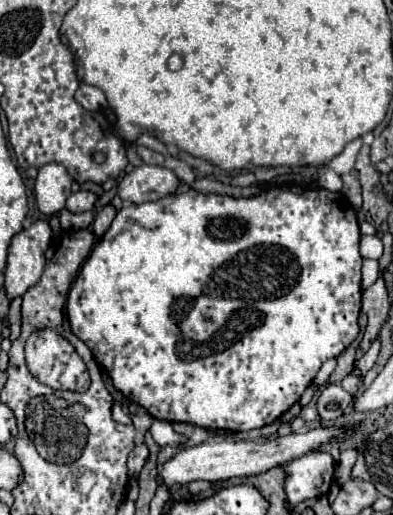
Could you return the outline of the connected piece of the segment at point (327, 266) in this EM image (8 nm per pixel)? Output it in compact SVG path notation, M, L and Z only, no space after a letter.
M291 189L291 199L275 199L275 201L267 201L267 197L249 197L249 199L233 199L233 197L221 197L221 195L203 195L197 191L185 191L179 195L167 195L159 201L151 201L151 203L141 203L141 205L127 205L121 211L117 211L111 227L107 229L107 233L97 241L97 245L93 247L91 255L87 257L87 261L83 263L71 291L67 297L67 319L71 325L71 331L91 349L95 361L109 373L109 377L113 379L115 389L119 389L127 399L139 403L141 407L145 407L155 419L163 419L163 421L181 421L181 423L193 423L197 427L203 429L225 429L225 431L251 431L263 425L269 425L271 421L275 421L277 417L281 417L291 405L295 405L299 401L299 397L303 395L303 391L309 387L309 383L313 381L313 377L317 375L319 367L323 365L323 361L327 361L329 357L337 357L339 353L343 353L351 341L357 337L359 333L359 325L357 325L357 317L361 311L361 255L359 255L359 223L355 213L351 211L351 207L341 199L341 195L327 195L325 189L307 189L307 195L299 189Z

